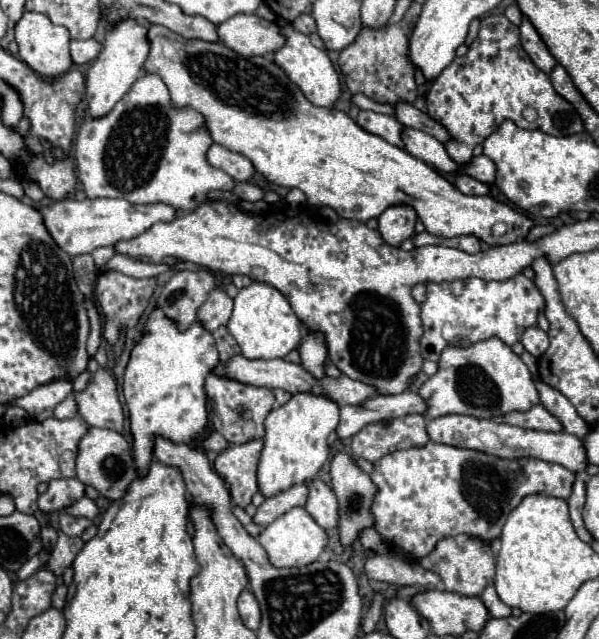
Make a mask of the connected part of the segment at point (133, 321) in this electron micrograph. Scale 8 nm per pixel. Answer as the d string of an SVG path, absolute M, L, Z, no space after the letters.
M104 271L98 275L98 283L94 287L94 299L96 299L96 305L100 309L100 313L104 315L104 331L102 331L102 337L112 345L118 341L118 337L136 327L144 309L148 307L148 301L156 289L158 281L156 277L148 277L148 279L134 279L134 277L128 277L124 273L118 273L118 271Z

